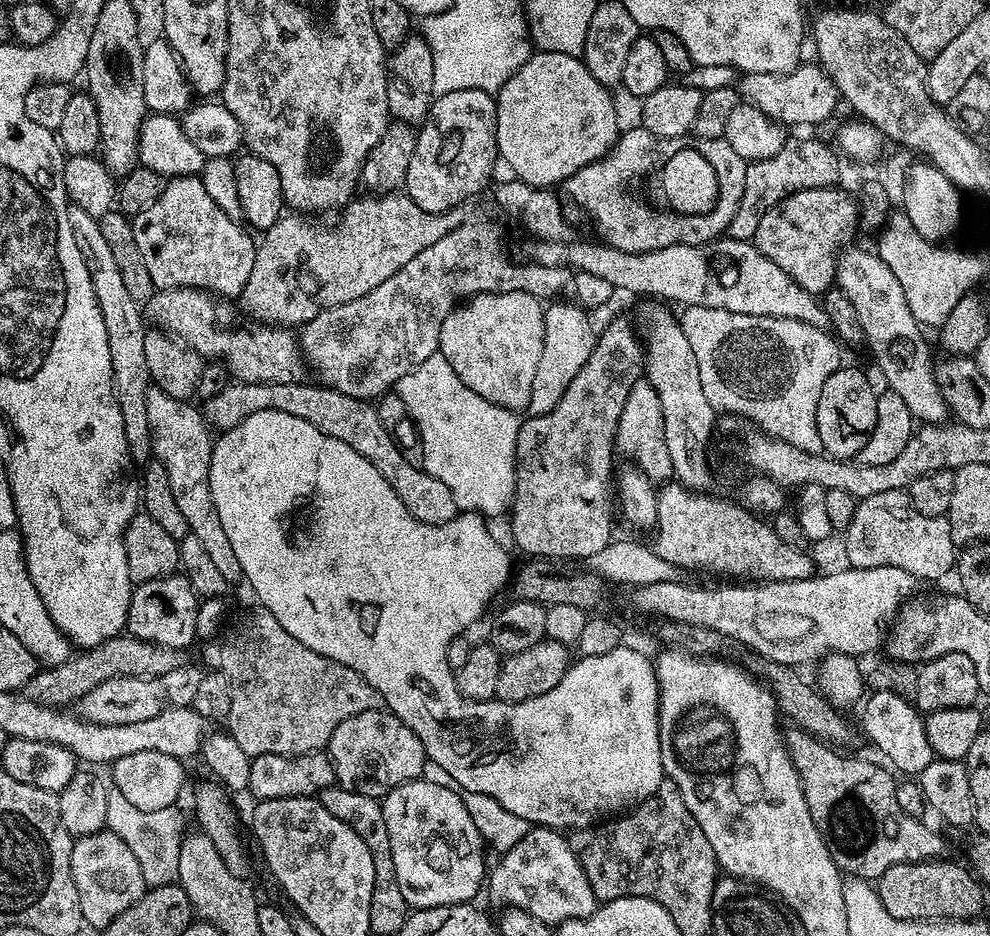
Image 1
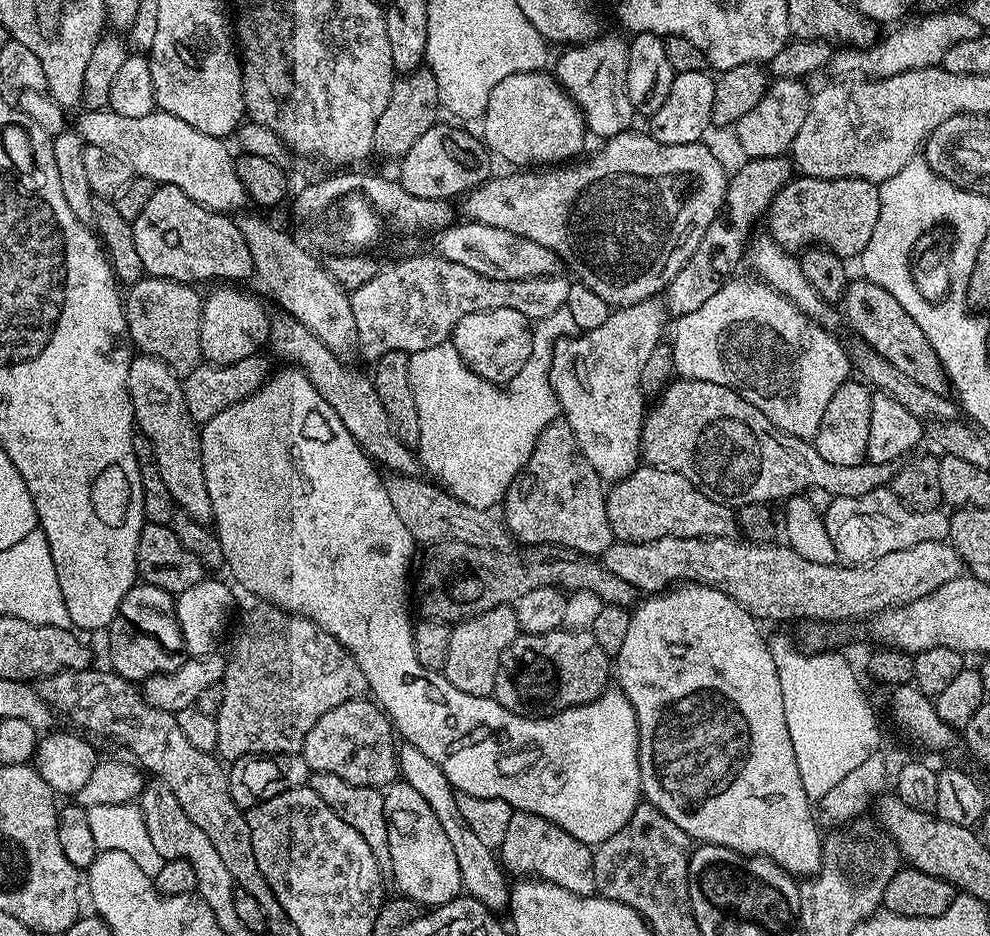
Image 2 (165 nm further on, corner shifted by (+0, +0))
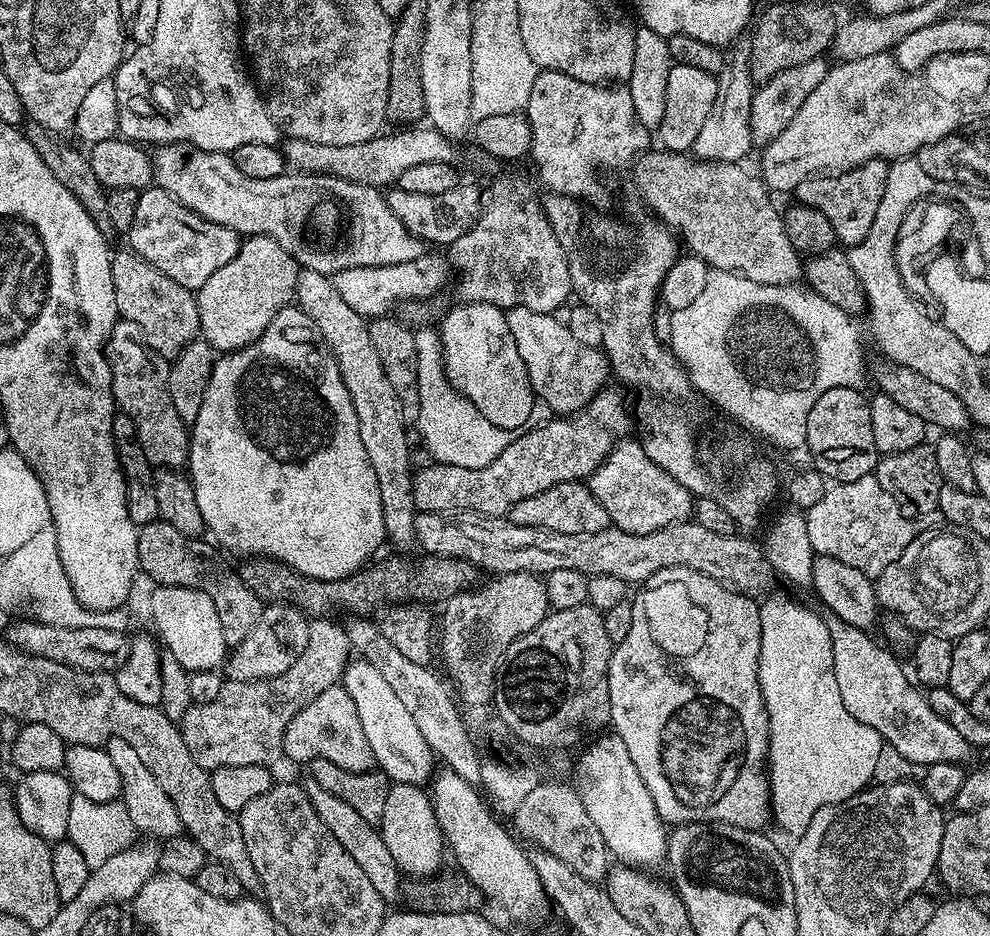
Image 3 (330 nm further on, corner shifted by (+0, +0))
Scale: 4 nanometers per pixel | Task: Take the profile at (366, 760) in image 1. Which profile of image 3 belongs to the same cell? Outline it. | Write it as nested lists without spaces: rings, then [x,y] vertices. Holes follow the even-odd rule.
[[[343,683],[330,686],[330,690],[322,690],[310,706],[302,706],[302,710],[290,718],[283,735],[283,755],[301,762],[326,758],[326,762],[334,762],[334,766],[342,766],[342,770],[351,772],[367,772],[375,765],[374,750],[370,750],[370,741],[362,731],[358,710],[350,694],[346,694]]]

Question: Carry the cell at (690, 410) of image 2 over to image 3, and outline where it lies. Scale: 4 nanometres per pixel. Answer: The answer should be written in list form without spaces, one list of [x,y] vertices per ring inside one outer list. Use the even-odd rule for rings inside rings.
[[[612,387],[601,388],[579,412],[560,414],[552,418],[556,420],[521,431],[510,446],[486,466],[467,468],[432,462],[429,468],[421,472],[419,469],[412,478],[416,511],[504,518],[515,504],[550,490],[550,486],[571,480],[587,481],[613,446],[631,433],[628,431],[632,428],[632,416],[624,405],[624,396],[619,387]]]

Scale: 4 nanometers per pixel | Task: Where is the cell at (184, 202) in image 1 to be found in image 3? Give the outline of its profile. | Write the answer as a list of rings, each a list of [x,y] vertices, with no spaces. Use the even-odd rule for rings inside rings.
[[[149,186],[140,192],[138,211],[126,236],[132,243],[129,244],[131,251],[146,258],[146,262],[158,266],[158,270],[162,270],[166,278],[174,278],[178,286],[193,290],[199,290],[210,274],[222,270],[222,266],[226,266],[226,262],[238,254],[242,243],[239,232],[203,220],[198,213],[182,206],[182,202],[159,186]]]

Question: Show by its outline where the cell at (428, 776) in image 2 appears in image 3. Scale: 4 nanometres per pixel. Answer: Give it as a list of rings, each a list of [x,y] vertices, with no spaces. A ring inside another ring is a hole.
[[[363,658],[349,659],[342,683],[358,710],[358,719],[362,721],[362,731],[370,741],[370,750],[374,750],[375,767],[385,772],[393,784],[427,785],[434,775],[434,755],[417,729],[413,716],[397,699],[389,683]]]

